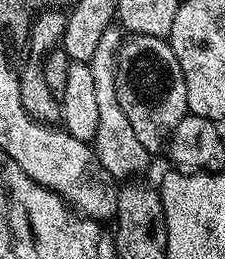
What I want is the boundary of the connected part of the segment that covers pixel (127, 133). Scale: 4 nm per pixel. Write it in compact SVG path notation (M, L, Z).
M113 24L102 32L98 43L98 49L94 56L87 62L94 74L95 97L98 103L98 128L94 139L96 158L117 180L128 180L133 176L140 176L148 166L150 155L146 148L142 148L138 136L131 126L130 120L126 120L126 112L122 112L122 104L118 104L118 88L116 87L116 69L118 68L118 54L123 44L125 35L119 25Z

